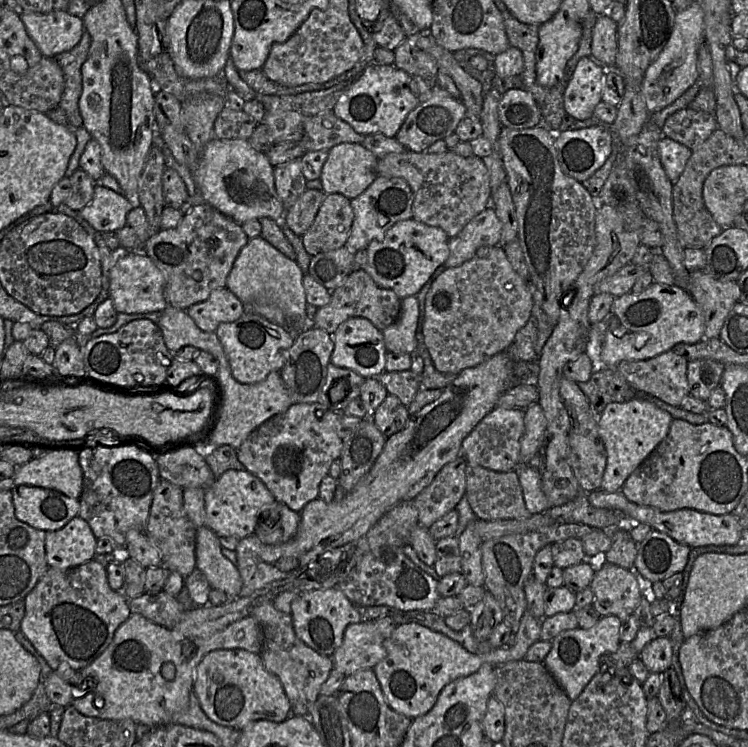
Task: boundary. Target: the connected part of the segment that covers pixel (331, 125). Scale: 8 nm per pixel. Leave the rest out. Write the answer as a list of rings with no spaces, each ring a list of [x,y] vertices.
[[[333,110],[304,117],[303,137],[306,151],[330,150],[341,143],[362,144],[366,135],[357,133],[340,119]]]

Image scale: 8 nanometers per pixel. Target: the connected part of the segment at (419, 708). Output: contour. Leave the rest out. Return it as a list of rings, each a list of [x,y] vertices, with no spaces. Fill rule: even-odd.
[[[525,611],[512,647],[500,647],[476,654],[467,651],[458,642],[418,623],[398,624],[389,637],[384,639],[386,657],[374,668],[384,697],[396,712],[410,719],[427,714],[436,704],[442,689],[450,682],[475,673],[482,664],[523,660],[528,649],[540,641],[542,620]]]

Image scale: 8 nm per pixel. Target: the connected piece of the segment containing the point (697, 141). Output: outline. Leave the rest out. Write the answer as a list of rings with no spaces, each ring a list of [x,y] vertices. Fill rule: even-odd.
[[[685,108],[668,117],[663,135],[686,146],[691,151],[706,141],[718,128],[715,115]]]

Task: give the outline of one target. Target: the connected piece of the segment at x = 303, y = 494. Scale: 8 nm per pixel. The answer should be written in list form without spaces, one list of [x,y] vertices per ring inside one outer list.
[[[293,403],[285,412],[275,415],[256,428],[237,450],[237,458],[246,471],[259,478],[275,500],[296,512],[319,496],[322,479],[329,474],[332,462],[341,456],[343,440],[338,435],[341,414],[315,403]]]

